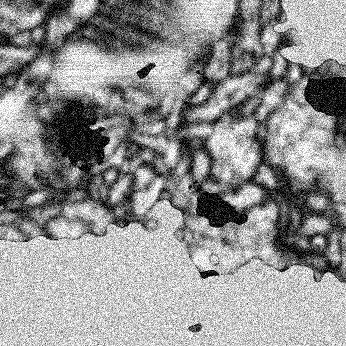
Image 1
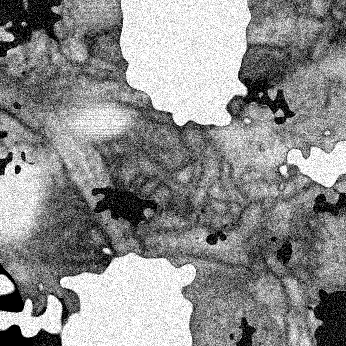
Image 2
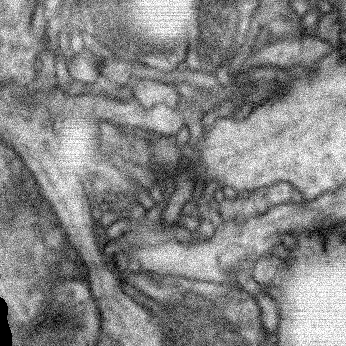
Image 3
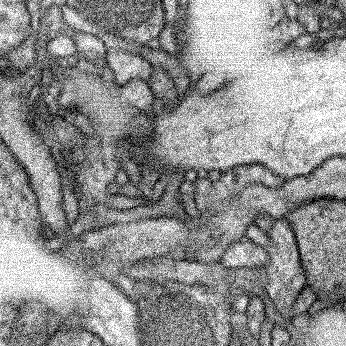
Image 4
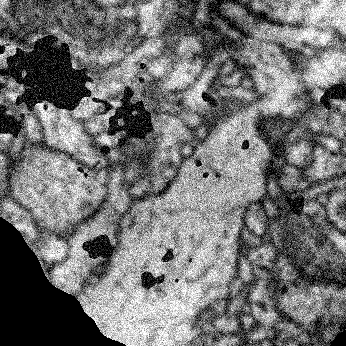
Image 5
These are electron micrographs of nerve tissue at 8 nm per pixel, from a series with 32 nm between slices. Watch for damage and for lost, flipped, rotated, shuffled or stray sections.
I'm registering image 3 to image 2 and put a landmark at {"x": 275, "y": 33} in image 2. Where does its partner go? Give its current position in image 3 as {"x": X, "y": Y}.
{"x": 282, "y": 55}

